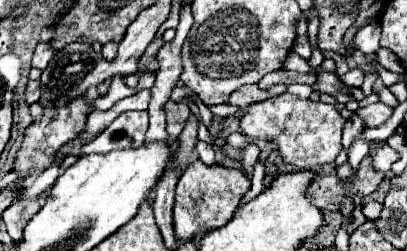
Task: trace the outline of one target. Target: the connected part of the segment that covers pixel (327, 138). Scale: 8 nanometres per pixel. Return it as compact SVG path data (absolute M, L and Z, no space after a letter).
M288 93L254 103L240 119L240 131L252 139L272 141L282 159L302 171L314 171L324 163L336 161L342 151L342 127L346 119L326 103L298 99Z

